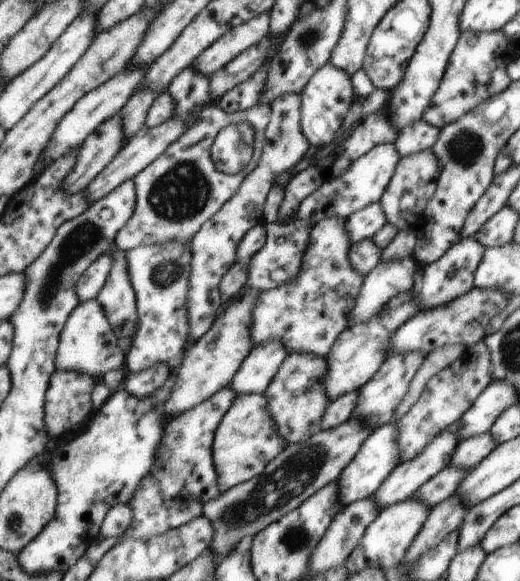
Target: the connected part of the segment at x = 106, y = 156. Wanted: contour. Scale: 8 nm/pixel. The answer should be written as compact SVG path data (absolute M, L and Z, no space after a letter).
M115 114L113 118L105 120L79 149L78 166L63 182L63 190L69 194L86 190L122 151L126 142L127 128L123 126L123 116Z

